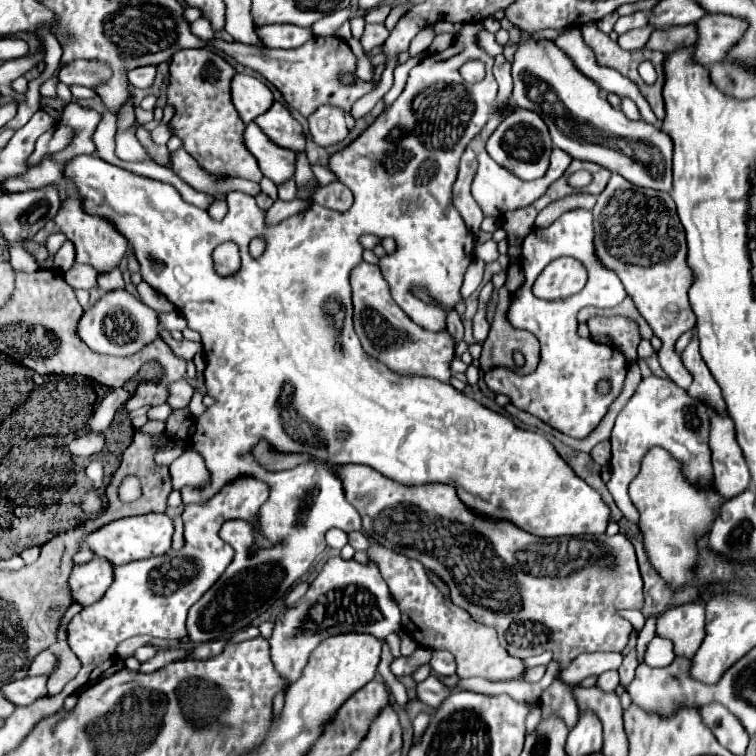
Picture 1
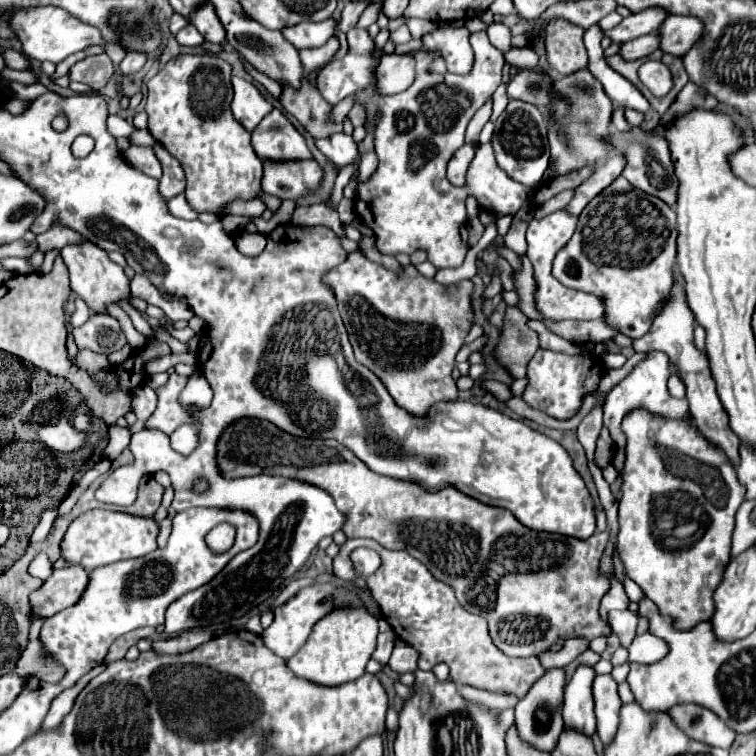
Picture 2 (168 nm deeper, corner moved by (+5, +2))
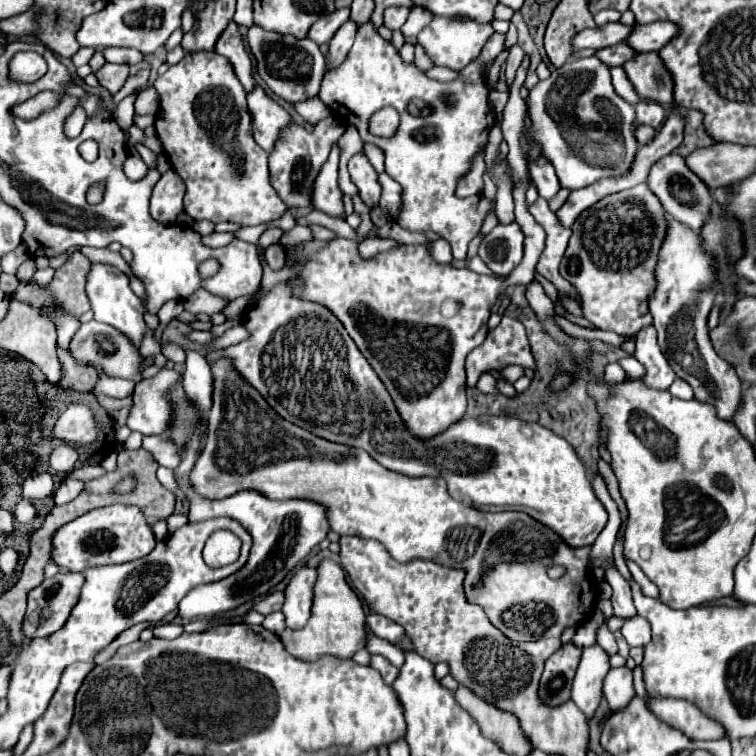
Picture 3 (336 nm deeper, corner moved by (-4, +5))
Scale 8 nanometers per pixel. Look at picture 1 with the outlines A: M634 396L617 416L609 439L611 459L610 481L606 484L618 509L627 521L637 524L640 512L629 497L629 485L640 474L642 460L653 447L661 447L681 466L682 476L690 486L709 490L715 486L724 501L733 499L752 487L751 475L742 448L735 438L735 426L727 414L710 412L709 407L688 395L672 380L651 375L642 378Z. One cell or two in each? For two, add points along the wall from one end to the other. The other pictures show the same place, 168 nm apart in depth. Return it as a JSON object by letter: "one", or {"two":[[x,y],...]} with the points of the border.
{"A":{"two":[[711,412],[709,414],[708,446],[711,452],[714,475],[713,484]]}}

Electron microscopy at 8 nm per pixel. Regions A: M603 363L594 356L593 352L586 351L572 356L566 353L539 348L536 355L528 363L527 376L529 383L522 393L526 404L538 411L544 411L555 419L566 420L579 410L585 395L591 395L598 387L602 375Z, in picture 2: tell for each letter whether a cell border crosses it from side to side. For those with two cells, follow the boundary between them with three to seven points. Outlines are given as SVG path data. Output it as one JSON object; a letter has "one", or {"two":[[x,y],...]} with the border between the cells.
{"A":"one"}

